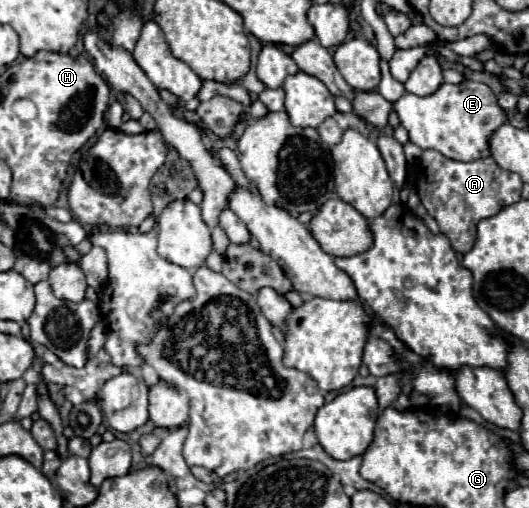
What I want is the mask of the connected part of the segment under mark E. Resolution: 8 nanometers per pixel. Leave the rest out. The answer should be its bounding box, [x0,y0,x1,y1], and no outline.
[394,80,508,162]

